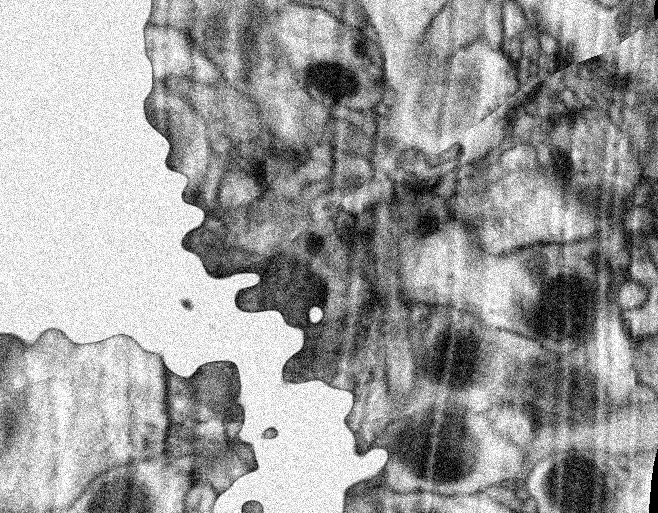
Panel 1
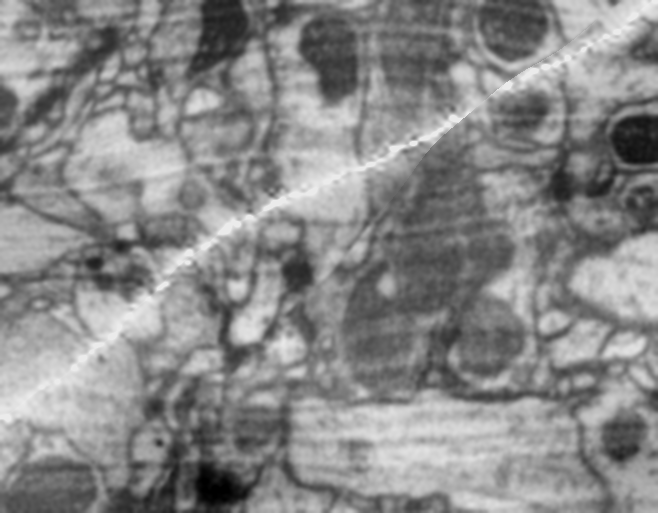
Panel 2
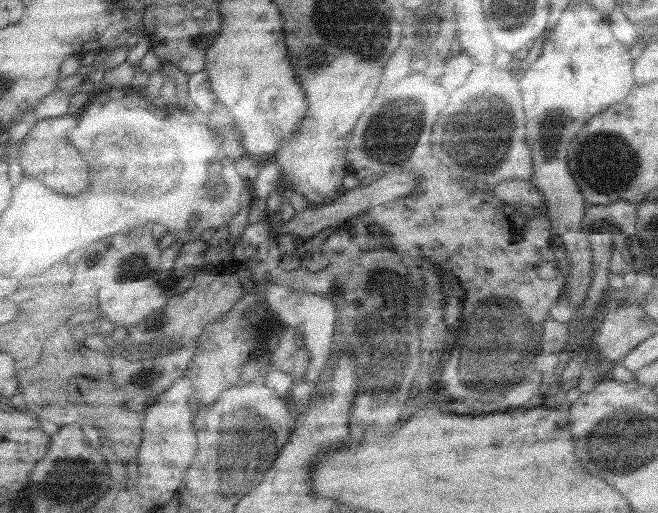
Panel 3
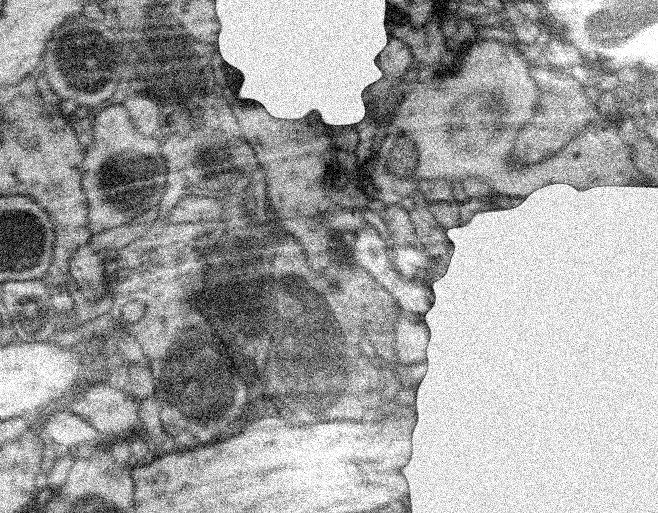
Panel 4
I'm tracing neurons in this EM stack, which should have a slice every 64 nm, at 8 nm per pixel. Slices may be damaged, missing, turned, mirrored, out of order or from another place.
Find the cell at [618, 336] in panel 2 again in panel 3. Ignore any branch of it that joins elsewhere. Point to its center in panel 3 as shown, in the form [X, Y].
[651, 348]

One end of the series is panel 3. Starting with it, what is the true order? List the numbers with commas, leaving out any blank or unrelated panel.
3, 1, 4, 2

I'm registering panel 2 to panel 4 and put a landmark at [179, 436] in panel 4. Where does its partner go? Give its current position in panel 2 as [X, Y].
[518, 381]

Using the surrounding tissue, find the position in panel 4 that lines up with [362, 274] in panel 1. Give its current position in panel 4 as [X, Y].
[300, 242]

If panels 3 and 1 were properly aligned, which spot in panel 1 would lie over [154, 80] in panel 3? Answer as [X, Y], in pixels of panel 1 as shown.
[540, 112]

